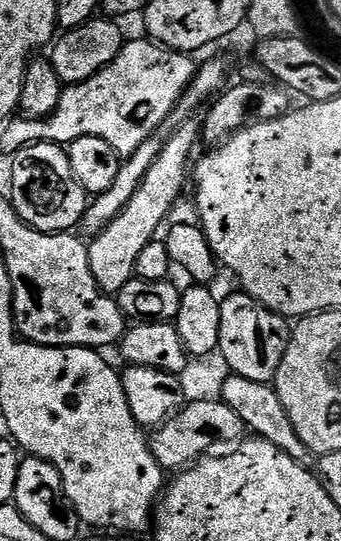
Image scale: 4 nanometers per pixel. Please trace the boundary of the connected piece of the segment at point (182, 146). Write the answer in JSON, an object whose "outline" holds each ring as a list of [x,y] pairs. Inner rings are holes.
{"outline":[[[185,119],[176,127],[119,216],[88,243],[88,264],[91,266],[94,285],[102,293],[115,296],[134,277],[134,264],[139,253],[149,242],[154,241],[155,232],[160,224],[162,227],[172,206],[182,195],[183,184],[187,182],[187,158],[200,138],[201,124],[198,119]]]}

